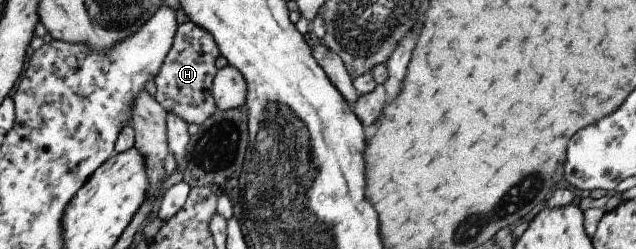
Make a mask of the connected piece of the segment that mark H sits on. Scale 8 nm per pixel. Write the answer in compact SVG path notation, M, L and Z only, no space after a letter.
M191 22L178 25L172 44L170 45L170 50L153 79L154 85L156 86L153 99L166 113L174 113L174 115L180 117L184 123L196 124L197 126L201 125L215 111L213 99L210 95L210 85L212 84L214 75L217 73L214 62L218 57L218 47L216 47L212 35L210 35L208 31L200 29L198 25L194 25L194 23Z

